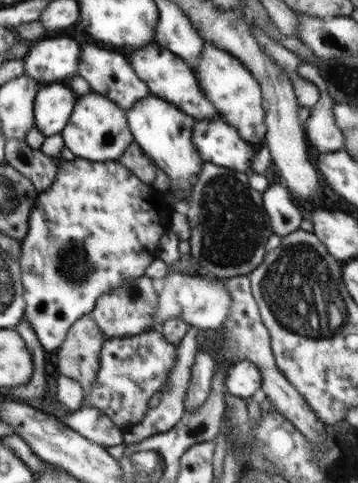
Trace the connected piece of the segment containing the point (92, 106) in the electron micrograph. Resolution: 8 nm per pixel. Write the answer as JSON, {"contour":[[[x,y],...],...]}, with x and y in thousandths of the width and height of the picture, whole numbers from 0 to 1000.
{"contour":[[[265,190],[215,199],[193,251],[170,280],[182,304],[190,304],[215,327],[263,335],[330,331],[377,294],[352,248],[352,232],[318,209]]]}

